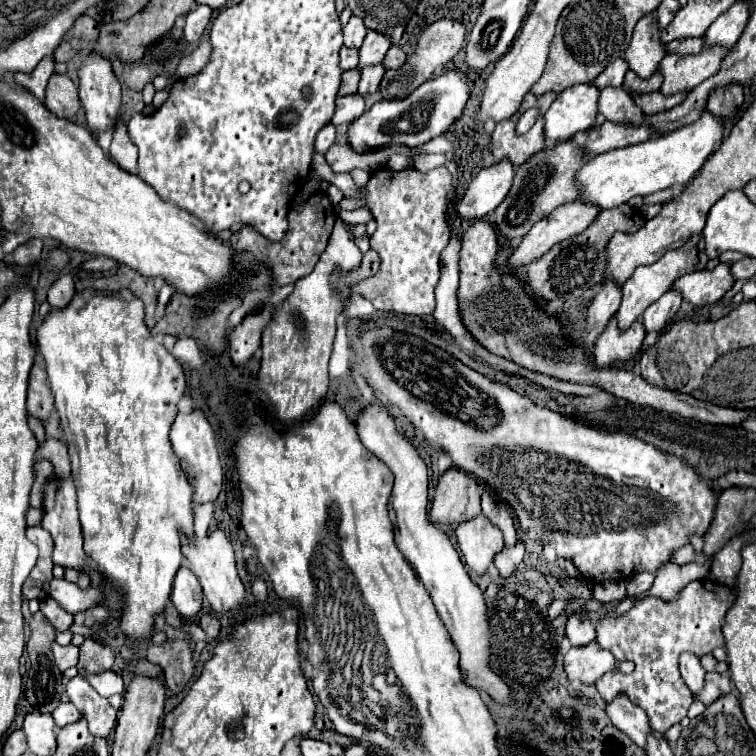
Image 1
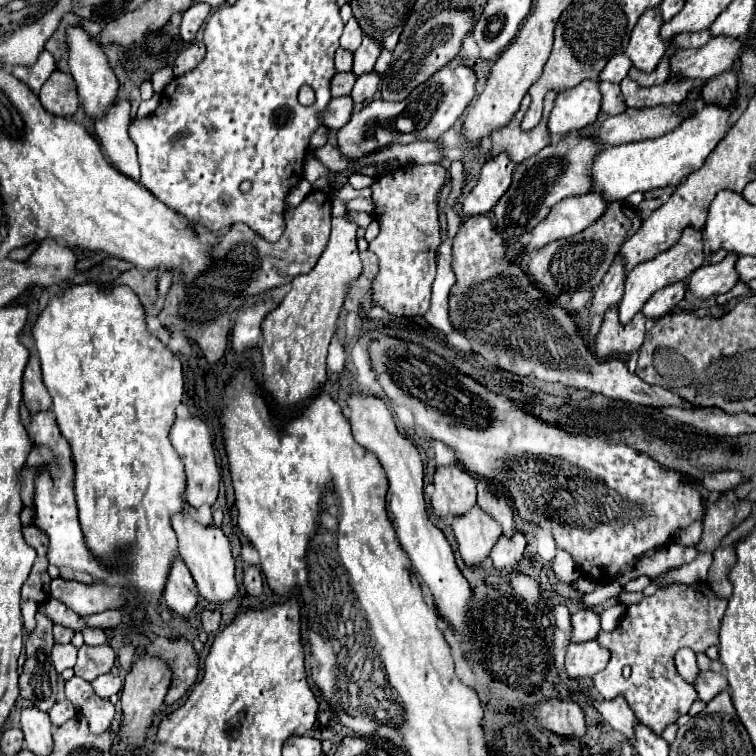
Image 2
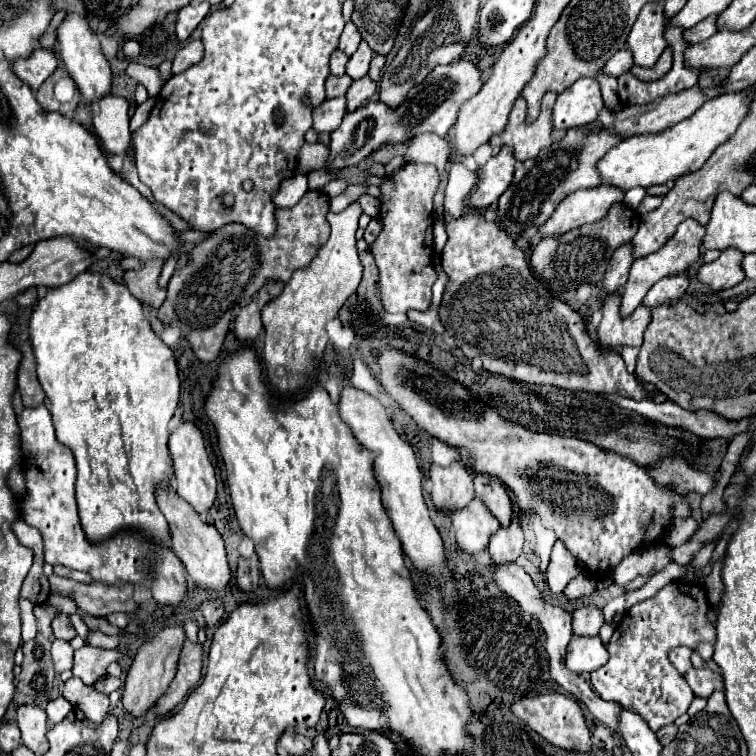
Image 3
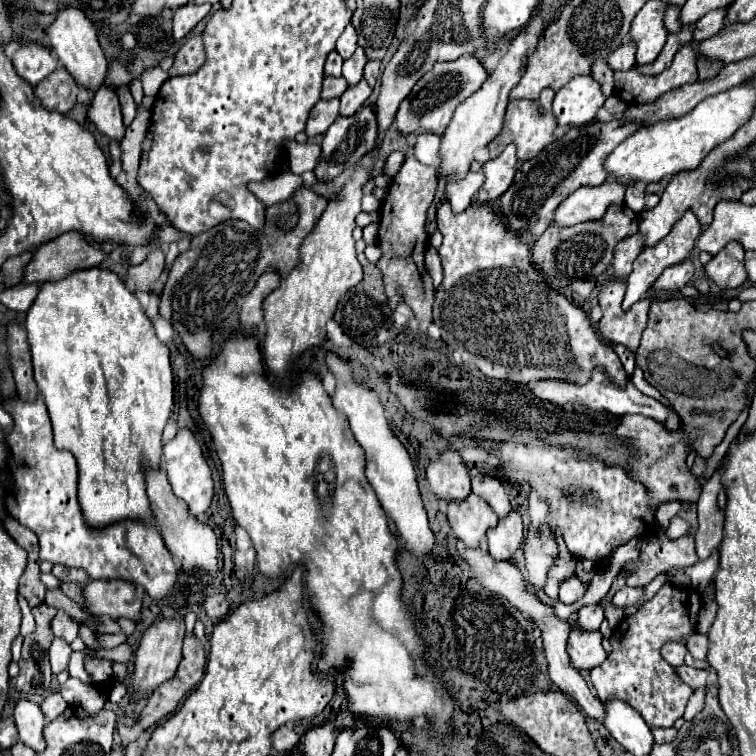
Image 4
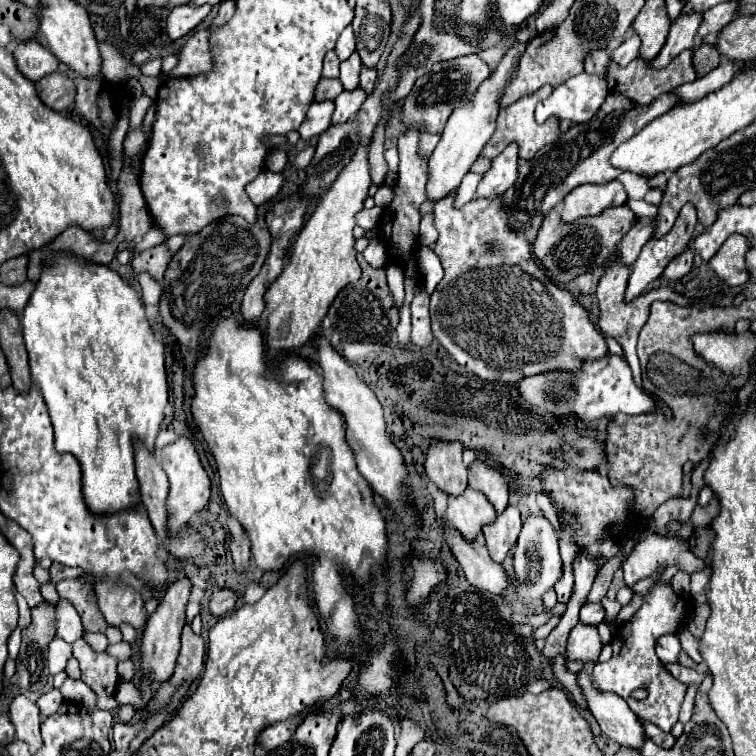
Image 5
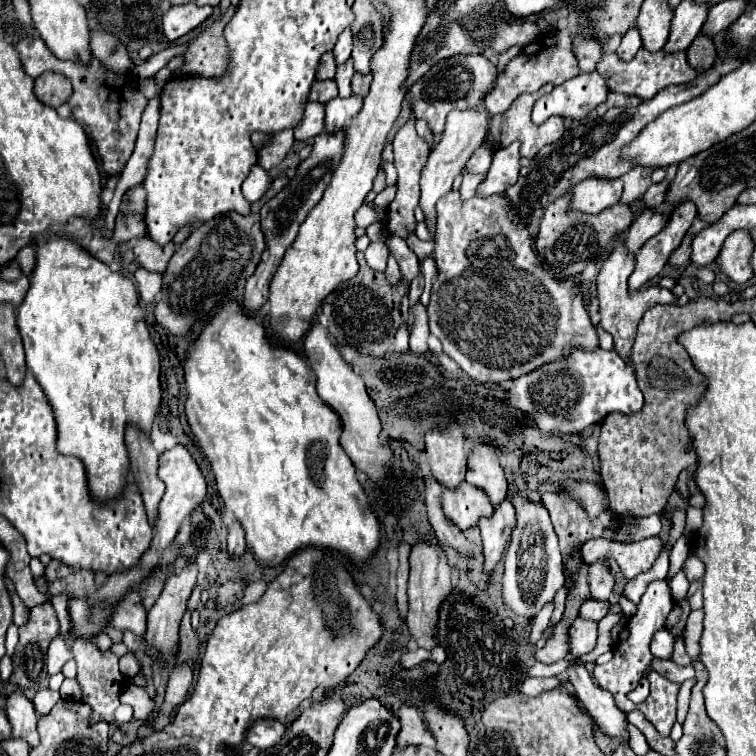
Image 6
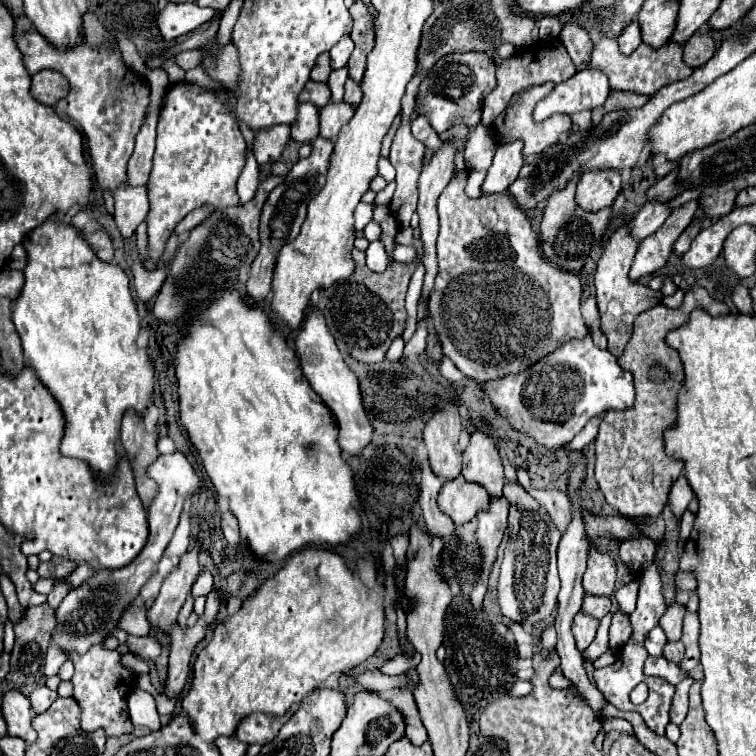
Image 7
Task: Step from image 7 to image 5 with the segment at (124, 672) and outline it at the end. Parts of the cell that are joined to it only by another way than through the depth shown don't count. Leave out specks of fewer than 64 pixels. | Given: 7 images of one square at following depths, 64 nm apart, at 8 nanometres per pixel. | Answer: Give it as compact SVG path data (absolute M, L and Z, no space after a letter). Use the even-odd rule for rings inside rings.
M84 638L76 640L72 648L74 648L74 658L80 664L82 672L80 680L88 684L88 688L92 688L92 692L96 694L96 708L112 712L118 706L114 698L116 688L120 684L116 672L118 660L114 656L108 656L106 652L94 652Z

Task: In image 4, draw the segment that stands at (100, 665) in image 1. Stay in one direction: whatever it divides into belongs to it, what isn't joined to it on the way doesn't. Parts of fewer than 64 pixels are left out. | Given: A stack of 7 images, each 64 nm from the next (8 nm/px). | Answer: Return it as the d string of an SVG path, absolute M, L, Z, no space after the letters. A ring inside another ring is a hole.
M124 642L124 644L120 644L118 648L110 648L110 650L98 650L98 652L90 652L92 656L96 656L96 658L106 658L106 660L112 660L112 662L128 662L130 660L130 656L132 656L132 650L130 650L130 646ZM72 652L68 672L70 672L70 676L74 676L74 678L78 678L82 682L90 682L90 676L84 670L84 654L82 652Z

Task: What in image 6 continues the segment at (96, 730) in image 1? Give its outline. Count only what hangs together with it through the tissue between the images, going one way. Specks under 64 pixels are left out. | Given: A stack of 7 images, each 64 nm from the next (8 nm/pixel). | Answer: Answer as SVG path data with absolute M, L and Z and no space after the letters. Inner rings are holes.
M72 678L72 680L64 680L62 686L60 686L60 696L66 698L66 700L80 700L80 686L78 682Z

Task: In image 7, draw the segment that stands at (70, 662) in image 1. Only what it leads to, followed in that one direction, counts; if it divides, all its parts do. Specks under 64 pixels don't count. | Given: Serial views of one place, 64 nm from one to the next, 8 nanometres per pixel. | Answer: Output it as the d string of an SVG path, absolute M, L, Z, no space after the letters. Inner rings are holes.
M50 646L48 648L48 652L46 652L46 662L44 662L44 676L46 678L50 678L50 676L54 676L54 674L58 674L58 668L64 664L64 660L66 660L68 656L60 650L60 648L56 648L56 646Z

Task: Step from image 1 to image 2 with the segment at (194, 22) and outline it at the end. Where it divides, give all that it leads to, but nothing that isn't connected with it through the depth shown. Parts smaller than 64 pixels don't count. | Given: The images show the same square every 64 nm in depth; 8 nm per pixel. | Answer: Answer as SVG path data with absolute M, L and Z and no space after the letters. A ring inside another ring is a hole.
M192 4L188 10L184 10L182 24L180 24L180 38L184 42L192 42L198 28L208 18L208 14L210 14L210 6L204 6L204 4Z

